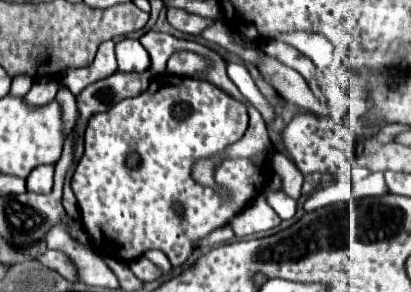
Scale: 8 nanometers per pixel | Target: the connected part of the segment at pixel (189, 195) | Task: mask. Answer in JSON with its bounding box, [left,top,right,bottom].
[71,75,271,267]

